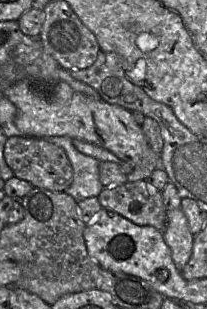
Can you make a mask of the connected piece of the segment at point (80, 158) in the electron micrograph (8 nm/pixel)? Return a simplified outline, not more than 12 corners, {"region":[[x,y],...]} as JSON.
{"region":[[70,137],[42,139],[61,147],[73,180],[65,193],[76,202],[104,188],[100,161],[79,152]]}

